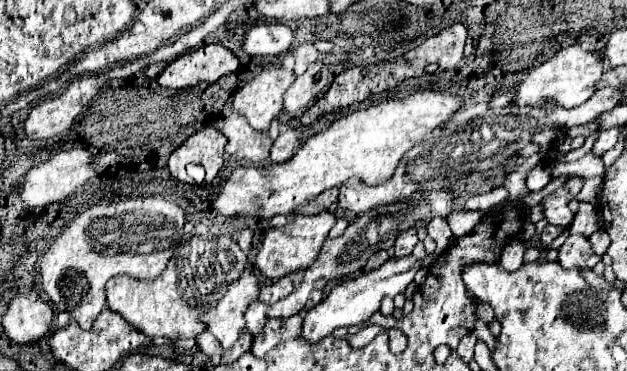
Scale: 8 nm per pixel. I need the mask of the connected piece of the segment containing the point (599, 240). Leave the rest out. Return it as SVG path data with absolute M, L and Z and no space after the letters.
M597 230L589 236L589 242L591 242L591 248L597 256L603 256L609 248L609 236L603 232L603 230Z

